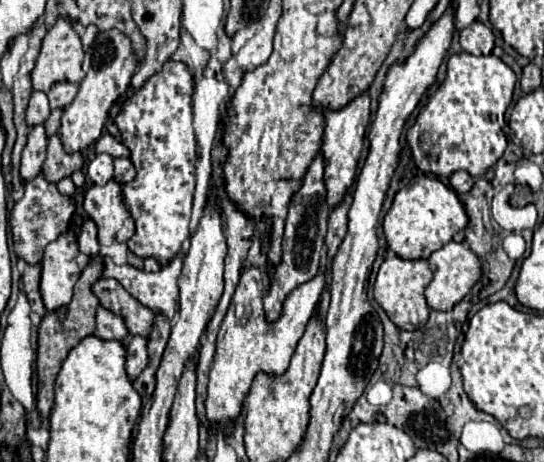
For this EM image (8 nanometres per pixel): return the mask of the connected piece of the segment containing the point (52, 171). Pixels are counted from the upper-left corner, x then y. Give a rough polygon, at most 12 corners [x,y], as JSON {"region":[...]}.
{"region":[[59,134],[49,138],[43,174],[59,182],[83,168],[83,154],[67,154]]}

